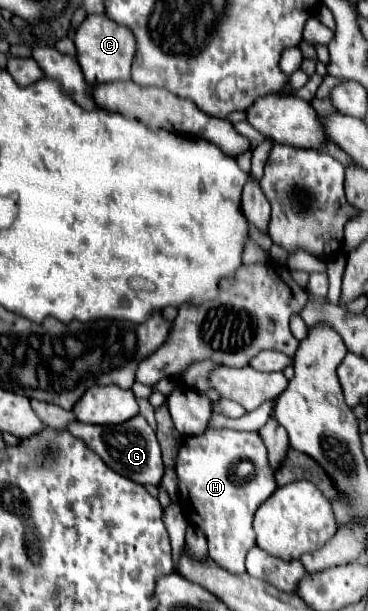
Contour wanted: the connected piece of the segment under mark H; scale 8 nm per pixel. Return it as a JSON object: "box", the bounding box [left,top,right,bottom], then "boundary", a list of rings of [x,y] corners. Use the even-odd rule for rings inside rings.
{"box":[176,429,274,573],"boundary":[[[206,429],[202,435],[186,437],[182,449],[176,459],[176,475],[178,475],[178,503],[186,515],[186,519],[200,527],[208,541],[208,555],[226,571],[230,573],[244,573],[244,559],[246,553],[256,545],[256,535],[252,529],[252,519],[258,509],[274,491],[274,471],[268,463],[268,451],[254,431],[234,431],[234,429]],[[234,469],[244,469],[242,477],[234,473]]]}

